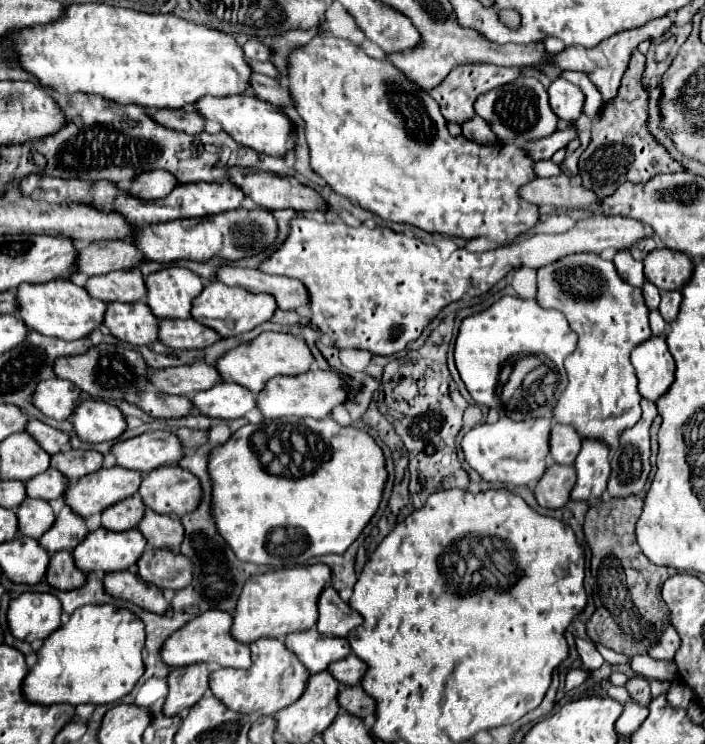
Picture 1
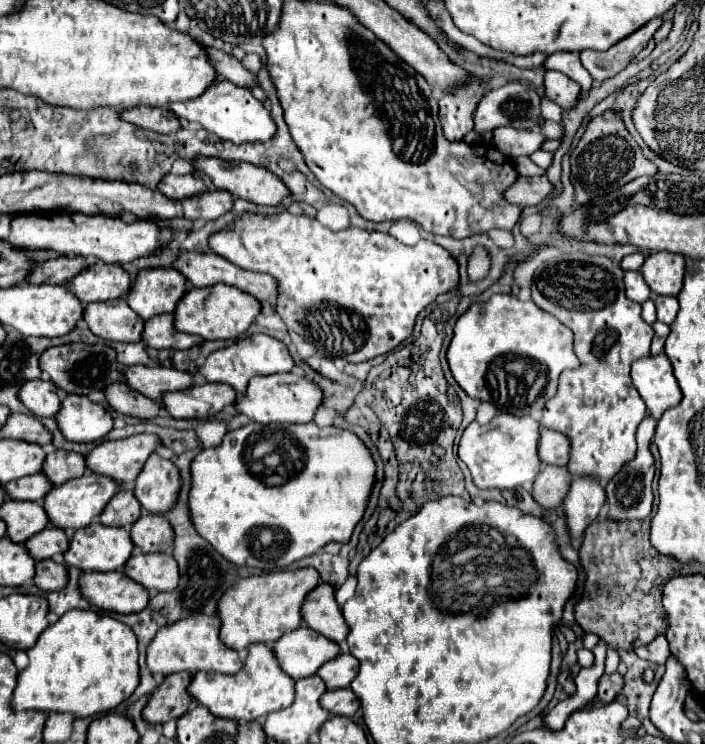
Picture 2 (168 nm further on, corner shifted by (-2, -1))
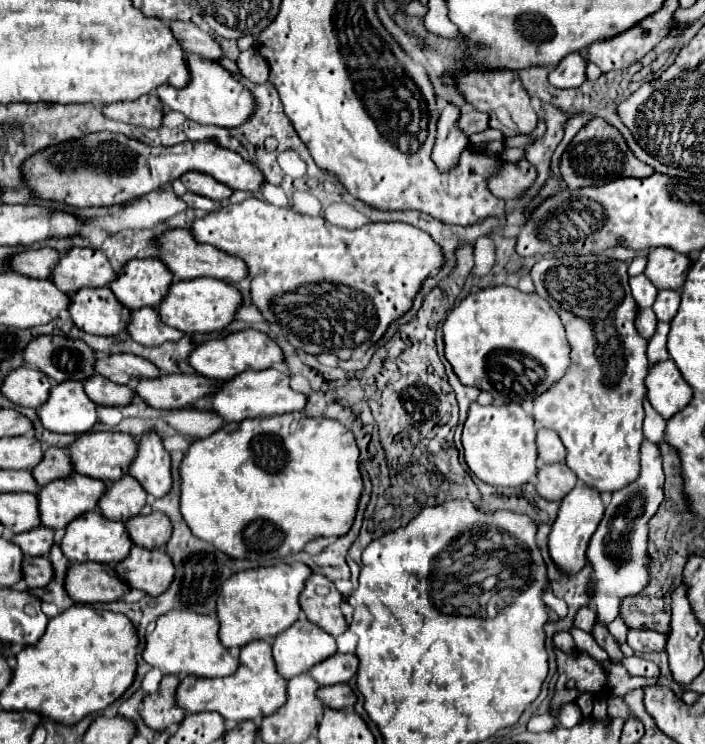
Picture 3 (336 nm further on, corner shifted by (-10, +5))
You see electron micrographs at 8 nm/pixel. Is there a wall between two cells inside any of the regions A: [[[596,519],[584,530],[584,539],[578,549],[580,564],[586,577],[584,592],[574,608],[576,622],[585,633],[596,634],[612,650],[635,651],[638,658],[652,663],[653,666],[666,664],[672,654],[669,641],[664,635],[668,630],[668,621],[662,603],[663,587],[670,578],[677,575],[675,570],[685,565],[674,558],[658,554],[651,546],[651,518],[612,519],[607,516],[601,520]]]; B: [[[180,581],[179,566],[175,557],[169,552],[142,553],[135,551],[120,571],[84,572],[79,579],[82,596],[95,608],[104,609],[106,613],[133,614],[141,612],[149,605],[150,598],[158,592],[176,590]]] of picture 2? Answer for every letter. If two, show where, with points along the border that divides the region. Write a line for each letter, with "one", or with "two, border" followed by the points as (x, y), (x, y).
A: two, border (663, 635), (660, 633), (648, 643), (638, 646), (633, 650)
B: two, border (123, 569), (137, 581), (152, 594)

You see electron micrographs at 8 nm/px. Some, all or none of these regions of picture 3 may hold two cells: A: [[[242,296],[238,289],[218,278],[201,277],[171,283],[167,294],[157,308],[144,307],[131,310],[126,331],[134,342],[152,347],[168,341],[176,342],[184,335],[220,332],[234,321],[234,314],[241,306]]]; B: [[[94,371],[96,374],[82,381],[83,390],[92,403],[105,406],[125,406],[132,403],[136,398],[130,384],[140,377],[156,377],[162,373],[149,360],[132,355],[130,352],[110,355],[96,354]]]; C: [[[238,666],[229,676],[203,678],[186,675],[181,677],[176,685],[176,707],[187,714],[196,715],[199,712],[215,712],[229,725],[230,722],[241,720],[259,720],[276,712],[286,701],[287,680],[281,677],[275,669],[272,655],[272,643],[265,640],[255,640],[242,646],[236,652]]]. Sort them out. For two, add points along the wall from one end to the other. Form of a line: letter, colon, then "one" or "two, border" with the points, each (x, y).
A: two, border (157, 308), (158, 317), (164, 323), (180, 330), (184, 334)
B: two, border (96, 374), (99, 373), (112, 382), (129, 385)
C: one

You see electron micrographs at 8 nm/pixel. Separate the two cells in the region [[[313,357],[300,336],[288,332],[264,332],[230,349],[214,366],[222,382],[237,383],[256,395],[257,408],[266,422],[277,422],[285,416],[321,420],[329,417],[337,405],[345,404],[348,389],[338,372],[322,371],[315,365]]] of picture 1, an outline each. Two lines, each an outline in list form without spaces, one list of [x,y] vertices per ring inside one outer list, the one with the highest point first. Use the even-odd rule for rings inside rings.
[[[264,332],[247,342],[241,342],[234,349],[230,349],[216,361],[214,366],[222,382],[237,383],[244,389],[249,389],[250,393],[257,395],[275,376],[299,375],[309,371],[315,366],[313,357],[310,348],[300,336],[295,337],[288,332]]]
[[[316,365],[299,375],[275,376],[256,395],[257,408],[266,422],[277,422],[285,416],[325,419],[337,405],[344,405],[347,400],[348,389],[340,374],[332,369],[322,371]]]

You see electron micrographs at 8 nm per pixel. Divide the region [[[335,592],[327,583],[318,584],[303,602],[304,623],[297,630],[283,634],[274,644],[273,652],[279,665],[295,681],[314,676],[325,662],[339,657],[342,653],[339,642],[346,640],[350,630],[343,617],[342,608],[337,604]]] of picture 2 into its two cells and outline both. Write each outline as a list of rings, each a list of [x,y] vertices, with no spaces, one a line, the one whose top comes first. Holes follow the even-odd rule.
[[[327,583],[316,586],[303,602],[303,621],[309,628],[322,634],[332,642],[346,640],[349,627],[343,617],[342,608],[337,604],[335,590]]]
[[[306,623],[283,634],[274,644],[273,652],[284,672],[295,681],[314,676],[325,662],[342,653],[338,642],[324,638]]]

